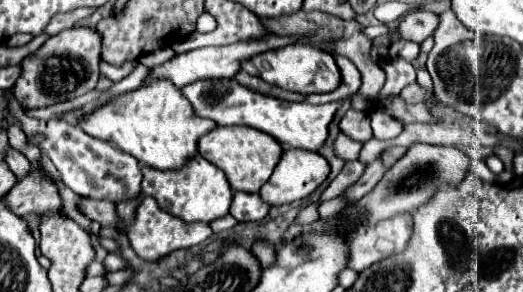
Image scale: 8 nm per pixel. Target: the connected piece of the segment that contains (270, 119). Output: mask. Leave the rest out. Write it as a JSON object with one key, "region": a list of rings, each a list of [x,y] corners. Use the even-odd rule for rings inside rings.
{"region":[[[202,79],[182,89],[190,101],[194,113],[202,119],[212,119],[216,125],[246,125],[272,135],[282,147],[298,147],[316,151],[328,137],[328,125],[340,107],[340,103],[310,105],[310,103],[288,103],[262,93],[256,93],[236,79]]]}

